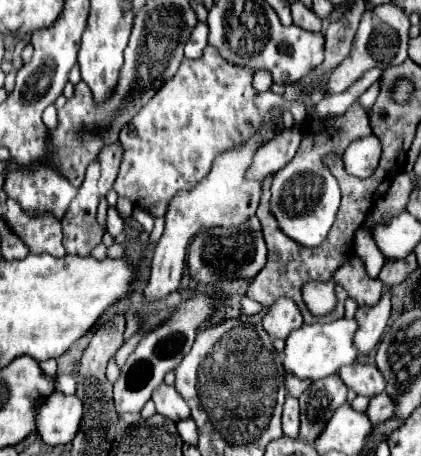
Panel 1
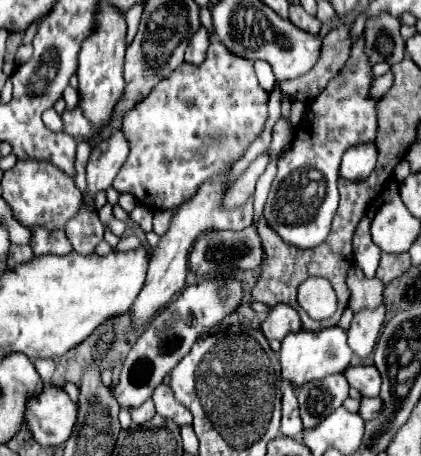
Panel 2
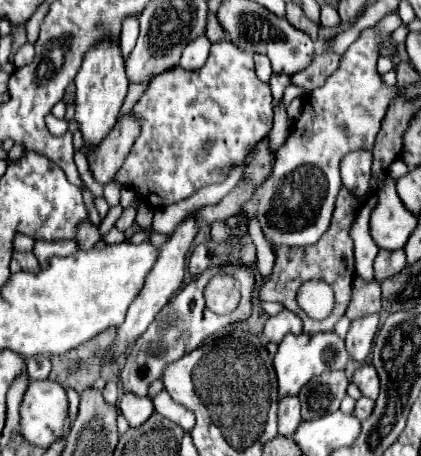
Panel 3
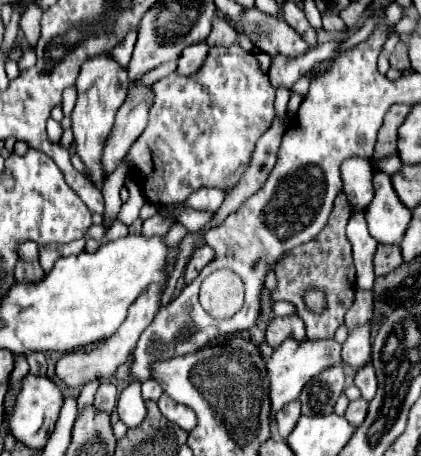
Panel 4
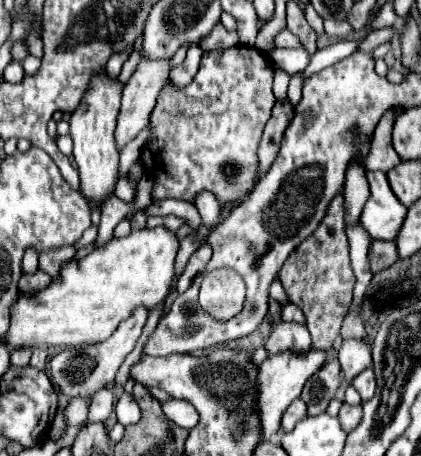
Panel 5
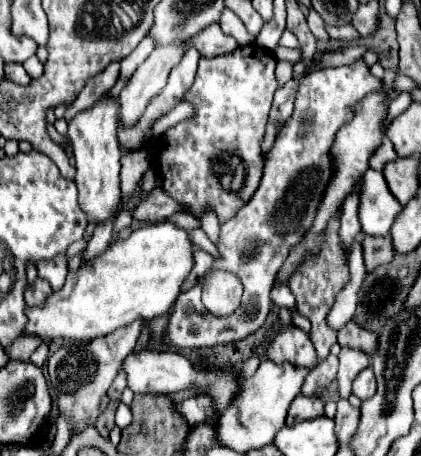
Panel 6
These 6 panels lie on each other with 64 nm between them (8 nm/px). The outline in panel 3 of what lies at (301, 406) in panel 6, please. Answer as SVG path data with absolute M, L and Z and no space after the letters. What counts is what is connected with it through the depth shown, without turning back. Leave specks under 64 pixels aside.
M284 396L278 408L278 434L292 438L296 428L300 426L300 402L296 396Z

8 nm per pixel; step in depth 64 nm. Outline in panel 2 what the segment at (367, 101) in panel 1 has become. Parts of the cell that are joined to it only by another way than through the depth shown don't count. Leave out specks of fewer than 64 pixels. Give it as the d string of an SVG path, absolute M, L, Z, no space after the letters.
M390 72L384 74L384 76L374 78L374 82L372 82L370 90L368 90L368 96L374 98L374 100L378 100L378 98L384 96L384 92L388 90L388 84L392 84L392 74L390 74Z

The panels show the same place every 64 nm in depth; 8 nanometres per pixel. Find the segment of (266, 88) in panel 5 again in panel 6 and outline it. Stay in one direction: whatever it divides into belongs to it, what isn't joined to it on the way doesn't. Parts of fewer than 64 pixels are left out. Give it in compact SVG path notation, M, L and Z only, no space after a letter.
M256 44L240 46L224 56L200 60L196 80L192 88L182 96L182 100L194 106L194 114L164 132L164 148L160 146L156 160L156 170L162 178L162 190L176 202L186 204L196 218L200 218L200 214L210 206L216 210L220 222L230 220L240 204L246 204L252 198L252 192L256 192L264 168L260 142L264 138L274 92L278 88L274 68L276 58L264 52L264 48L256 48Z

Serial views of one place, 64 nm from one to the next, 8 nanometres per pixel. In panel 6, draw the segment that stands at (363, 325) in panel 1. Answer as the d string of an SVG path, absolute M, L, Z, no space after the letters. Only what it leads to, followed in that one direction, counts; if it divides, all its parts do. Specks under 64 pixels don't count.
M342 348L340 354L340 370L338 370L338 386L340 386L340 396L342 398L348 398L348 394L352 392L352 382L354 378L364 370L368 368L370 364L370 356L362 350L356 350L356 348Z

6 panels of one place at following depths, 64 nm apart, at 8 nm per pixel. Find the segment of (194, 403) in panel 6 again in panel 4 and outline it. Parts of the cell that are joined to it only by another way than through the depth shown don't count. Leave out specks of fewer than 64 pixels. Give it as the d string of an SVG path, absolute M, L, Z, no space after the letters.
M162 394L158 400L158 408L160 412L174 424L178 424L180 428L184 428L186 432L190 432L196 426L196 414L192 410L188 410L188 406L184 404L176 404L168 394Z

